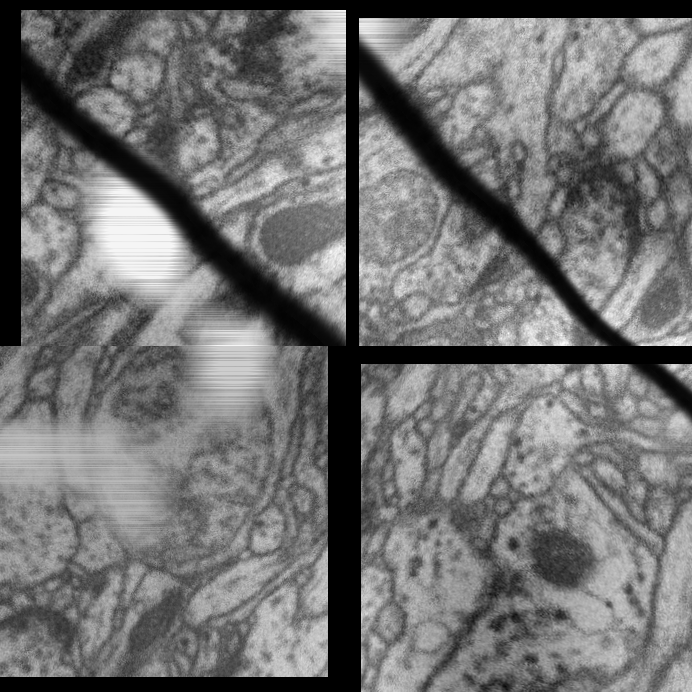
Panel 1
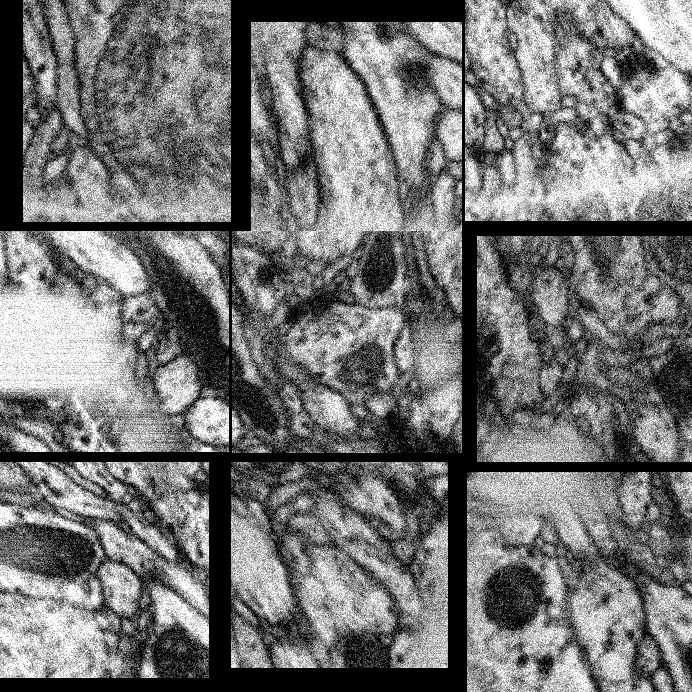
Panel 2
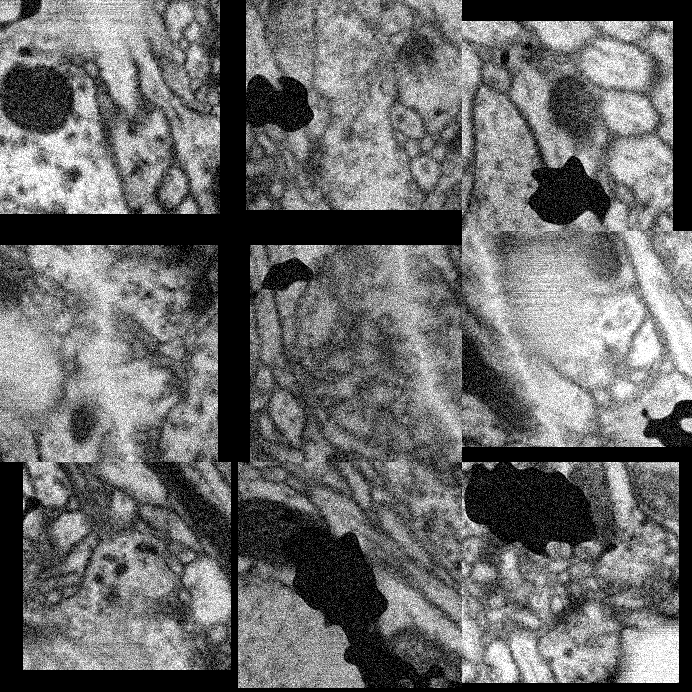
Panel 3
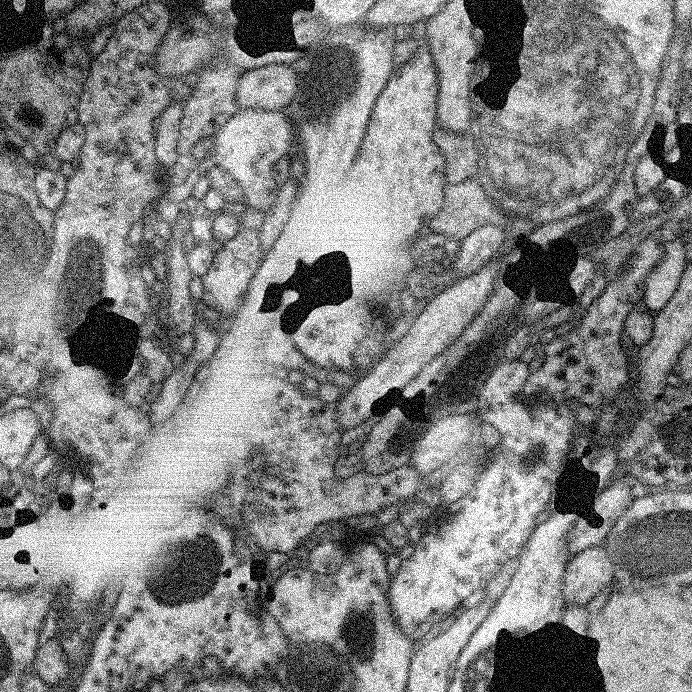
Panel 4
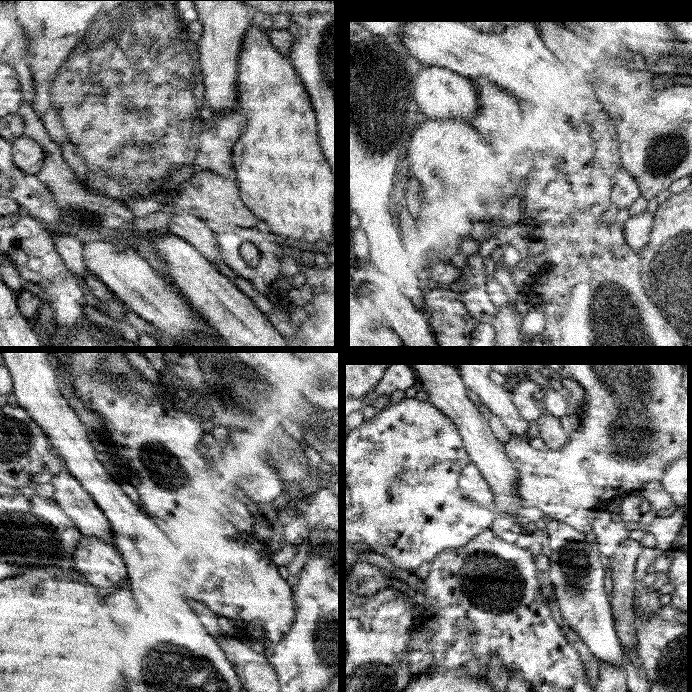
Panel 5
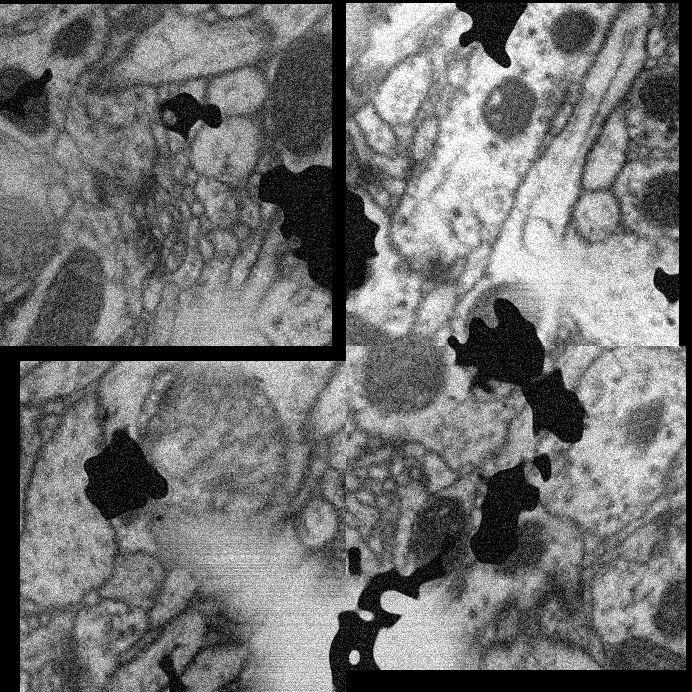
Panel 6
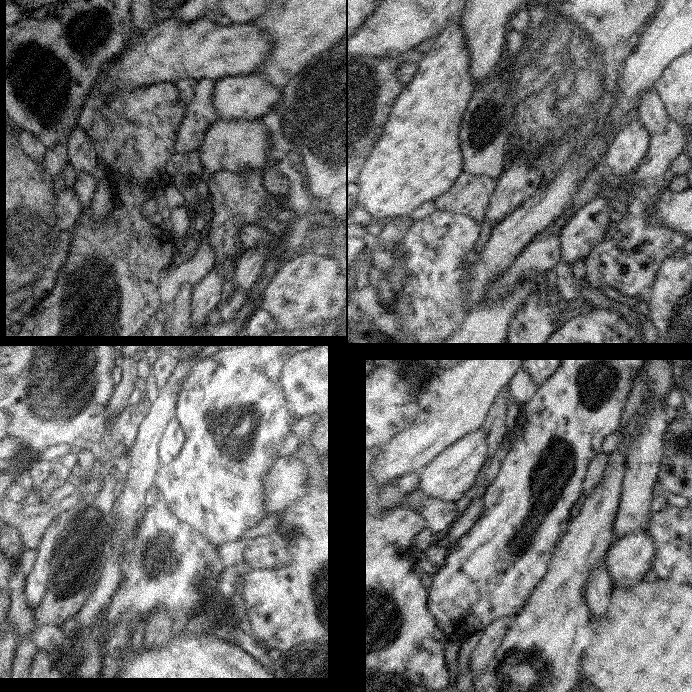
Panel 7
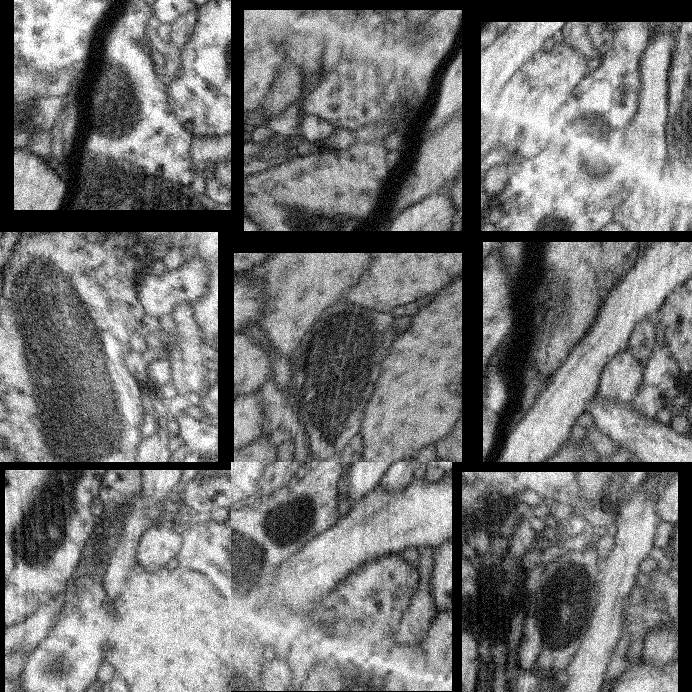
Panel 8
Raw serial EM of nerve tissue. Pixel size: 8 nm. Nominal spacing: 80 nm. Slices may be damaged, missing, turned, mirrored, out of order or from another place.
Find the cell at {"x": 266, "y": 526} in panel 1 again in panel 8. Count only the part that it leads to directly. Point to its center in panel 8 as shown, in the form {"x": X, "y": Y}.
{"x": 622, "y": 378}

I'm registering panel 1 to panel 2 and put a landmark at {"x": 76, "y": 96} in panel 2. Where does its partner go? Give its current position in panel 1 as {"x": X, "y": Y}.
{"x": 285, "y": 447}

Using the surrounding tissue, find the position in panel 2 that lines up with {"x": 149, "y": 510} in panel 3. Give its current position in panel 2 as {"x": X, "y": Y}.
{"x": 133, "y": 304}

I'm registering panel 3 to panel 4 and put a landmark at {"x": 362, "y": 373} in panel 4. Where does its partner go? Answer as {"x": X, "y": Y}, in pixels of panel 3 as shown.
{"x": 562, "y": 367}

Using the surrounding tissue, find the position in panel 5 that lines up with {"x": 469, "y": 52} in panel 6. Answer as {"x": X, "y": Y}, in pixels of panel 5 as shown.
{"x": 196, "y": 421}

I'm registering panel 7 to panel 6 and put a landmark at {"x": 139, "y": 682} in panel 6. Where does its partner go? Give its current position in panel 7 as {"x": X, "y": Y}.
{"x": 465, "y": 291}

